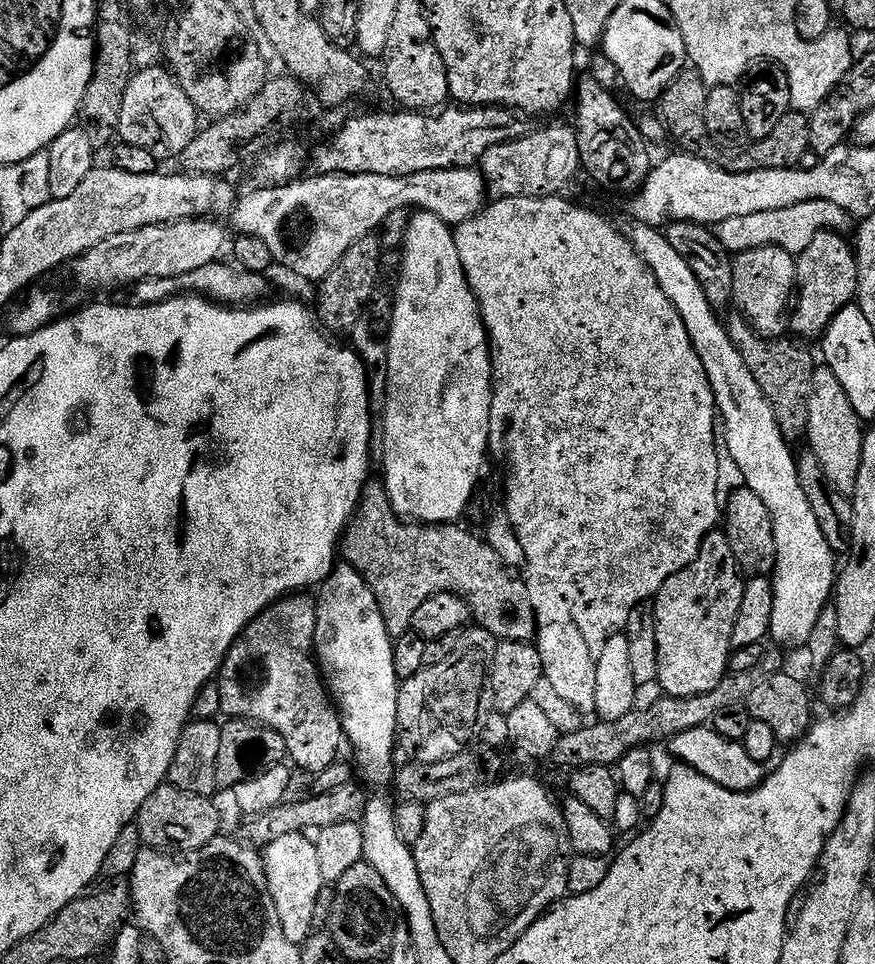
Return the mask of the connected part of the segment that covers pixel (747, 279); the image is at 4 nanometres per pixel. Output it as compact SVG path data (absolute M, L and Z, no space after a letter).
M766 246L739 253L732 262L732 299L739 315L769 338L780 338L789 331L790 309L796 291L796 256L793 253Z

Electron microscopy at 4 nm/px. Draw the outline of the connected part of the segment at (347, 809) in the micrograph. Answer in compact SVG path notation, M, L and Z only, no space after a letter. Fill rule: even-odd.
M356 782L346 786L338 786L338 790L330 790L330 794L311 797L308 812L300 804L285 802L266 814L245 819L243 821L245 823L244 829L238 833L239 839L249 848L263 850L270 846L270 842L278 842L278 838L282 838L282 834L294 834L295 832L308 834L311 833L312 827L314 827L313 829L316 827L321 829L326 826L338 826L339 824L355 824L363 817L364 808L369 801L369 797L364 796L363 790L365 791ZM316 819L318 819L317 824Z

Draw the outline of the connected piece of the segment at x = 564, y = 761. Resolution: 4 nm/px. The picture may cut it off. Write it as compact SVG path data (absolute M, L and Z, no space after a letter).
M768 650L765 651L762 662L758 662L758 666L754 666L754 670L732 672L725 676L722 682L718 682L718 686L714 686L714 690L710 690L706 694L698 694L690 698L661 695L660 700L654 701L649 708L637 707L620 720L595 722L596 724L585 723L578 730L563 733L557 739L554 760L557 760L562 767L568 768L567 770L575 770L582 766L598 766L599 764L619 765L623 756L635 748L653 746L652 744L658 743L659 740L668 742L672 737L682 734L683 731L711 725L714 714L718 714L718 710L724 709L725 706L738 706L745 703L750 690L754 690L754 686L758 686L758 682L762 682L768 676L775 676L784 667L783 658L778 653Z

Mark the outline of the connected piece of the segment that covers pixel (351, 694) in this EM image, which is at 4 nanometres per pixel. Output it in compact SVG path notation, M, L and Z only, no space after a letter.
M337 563L319 592L314 655L327 691L342 717L347 743L352 743L356 751L354 764L359 779L365 785L391 785L392 751L398 748L396 715L400 697L392 653L394 638L386 630L382 610L370 586L349 564Z

